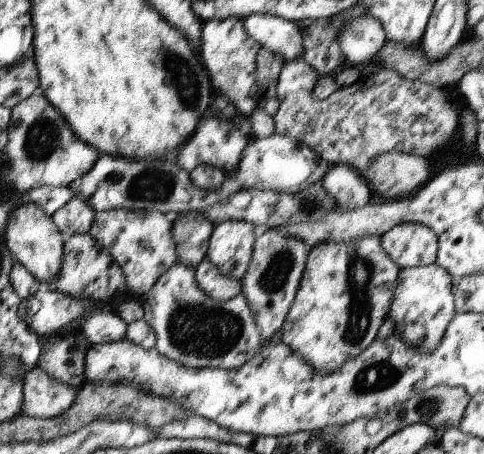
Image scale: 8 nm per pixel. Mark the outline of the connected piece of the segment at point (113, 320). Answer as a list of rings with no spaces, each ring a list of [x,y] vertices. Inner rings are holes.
[[[102,311],[82,323],[82,334],[89,345],[124,340],[127,324],[117,313]]]

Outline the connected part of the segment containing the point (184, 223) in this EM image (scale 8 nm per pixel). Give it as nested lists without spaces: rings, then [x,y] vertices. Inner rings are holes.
[[[201,211],[172,215],[172,238],[176,242],[178,262],[194,270],[207,257],[214,225]]]

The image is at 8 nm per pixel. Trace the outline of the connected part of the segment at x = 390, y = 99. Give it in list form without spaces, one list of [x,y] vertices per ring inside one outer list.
[[[304,59],[287,62],[277,83],[276,98],[280,100],[279,111],[273,116],[275,133],[278,136],[289,136],[302,141],[302,144],[316,151],[329,166],[343,164],[350,166],[360,175],[365,175],[373,159],[387,152],[403,152],[416,155],[430,161],[442,150],[453,145],[459,126],[459,114],[456,105],[448,98],[446,88],[434,86],[419,80],[408,80],[394,70],[378,70],[376,74],[360,76],[348,87],[338,87],[338,90],[325,98],[316,101],[312,96],[316,82],[320,78],[318,72]]]

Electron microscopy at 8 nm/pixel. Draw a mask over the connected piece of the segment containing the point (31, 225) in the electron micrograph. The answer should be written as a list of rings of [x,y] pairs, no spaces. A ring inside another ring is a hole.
[[[22,204],[6,224],[6,240],[15,261],[24,264],[42,285],[52,282],[62,269],[65,256],[65,235],[54,224],[53,218],[36,204]]]

